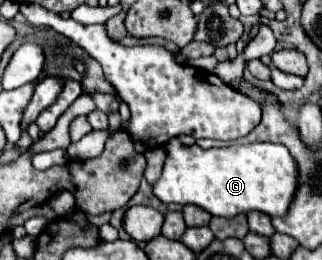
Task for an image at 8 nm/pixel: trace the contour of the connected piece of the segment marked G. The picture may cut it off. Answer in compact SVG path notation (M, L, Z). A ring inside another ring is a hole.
M174 138L164 148L164 170L154 184L154 194L164 204L196 204L212 216L224 218L252 210L268 216L284 216L294 198L298 168L284 144L256 142L204 150L198 144L184 146L178 138Z

